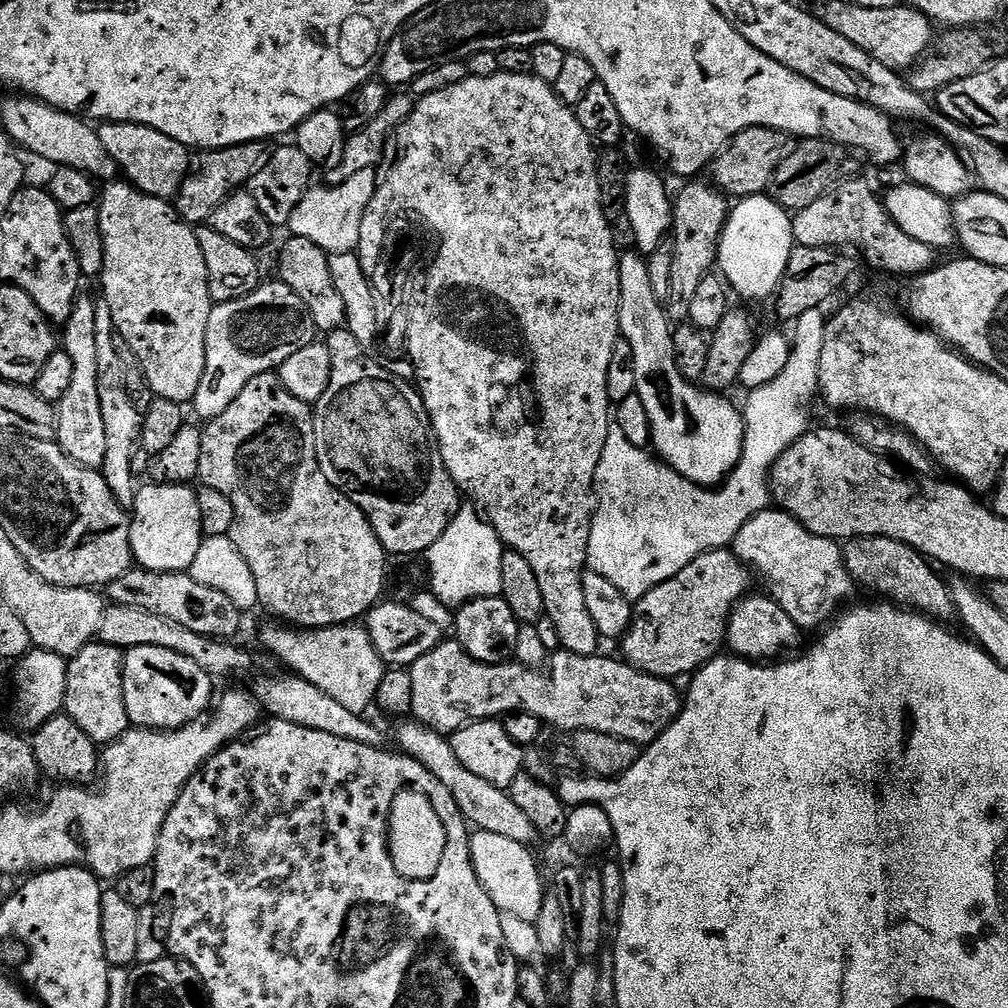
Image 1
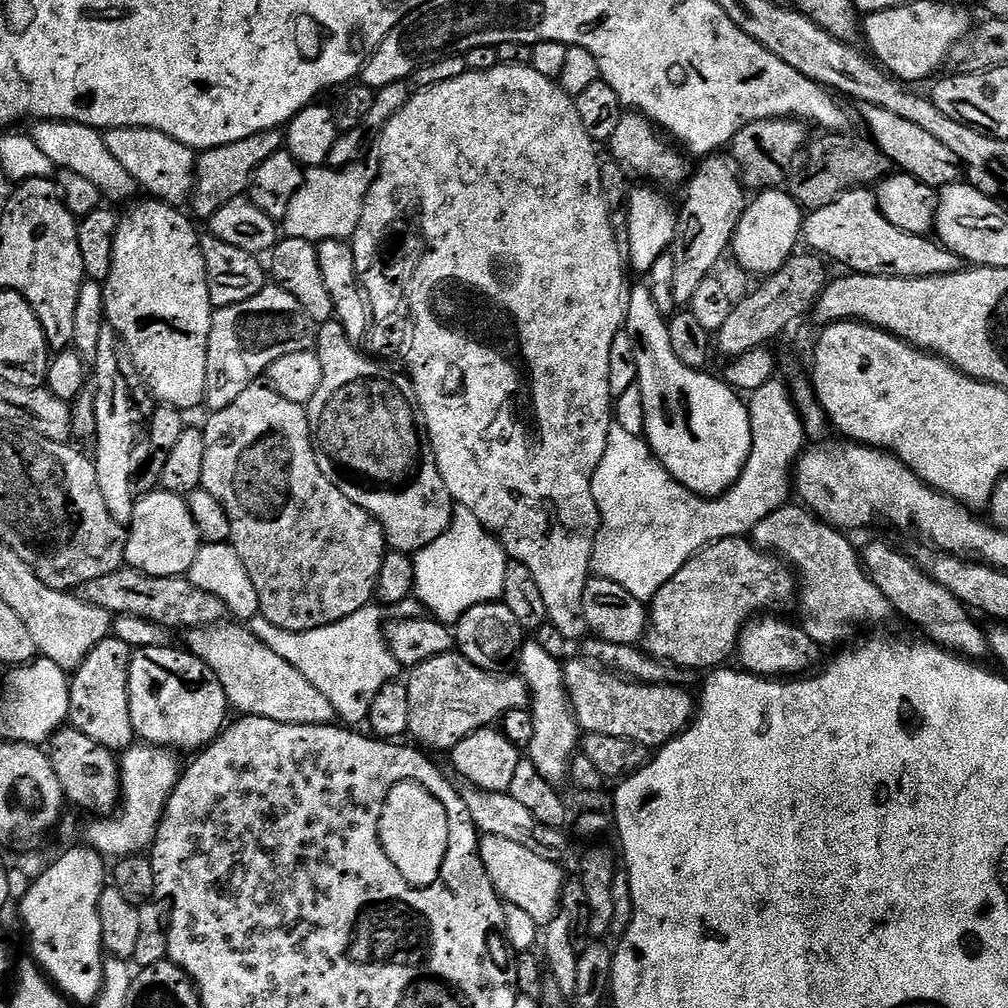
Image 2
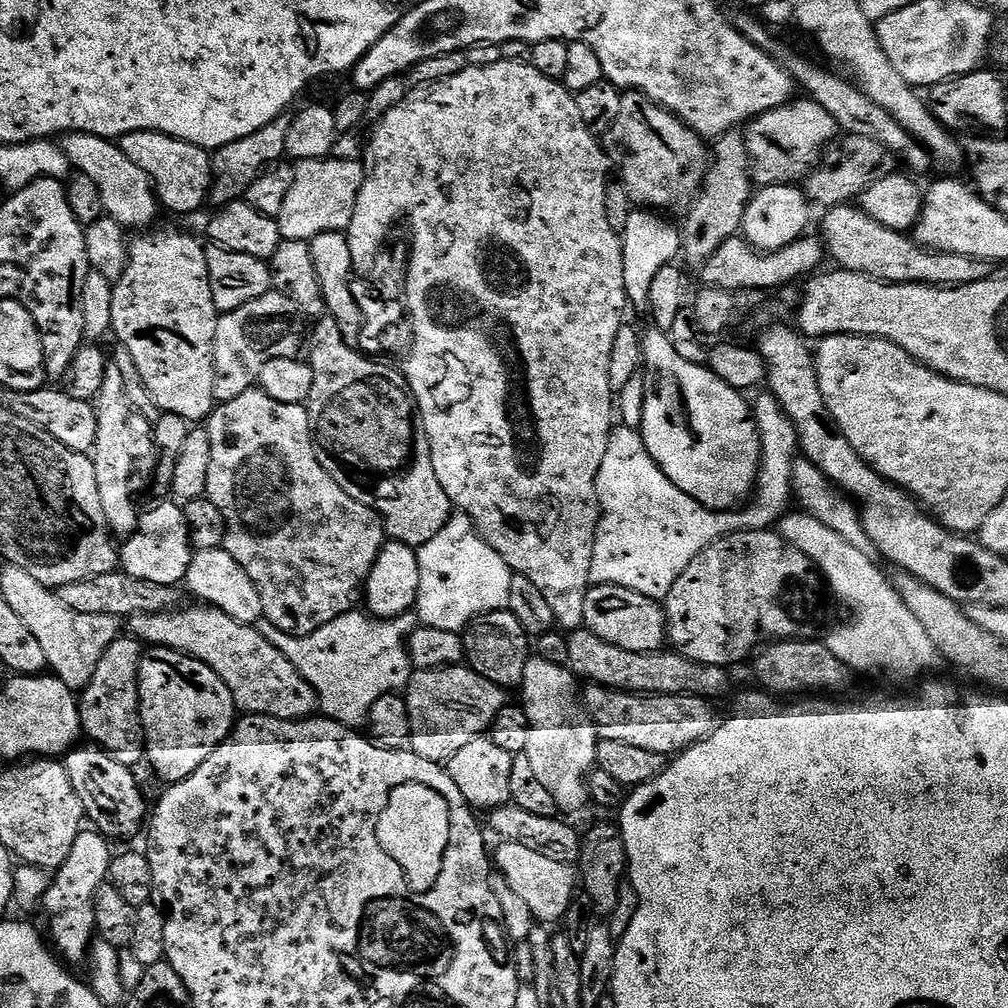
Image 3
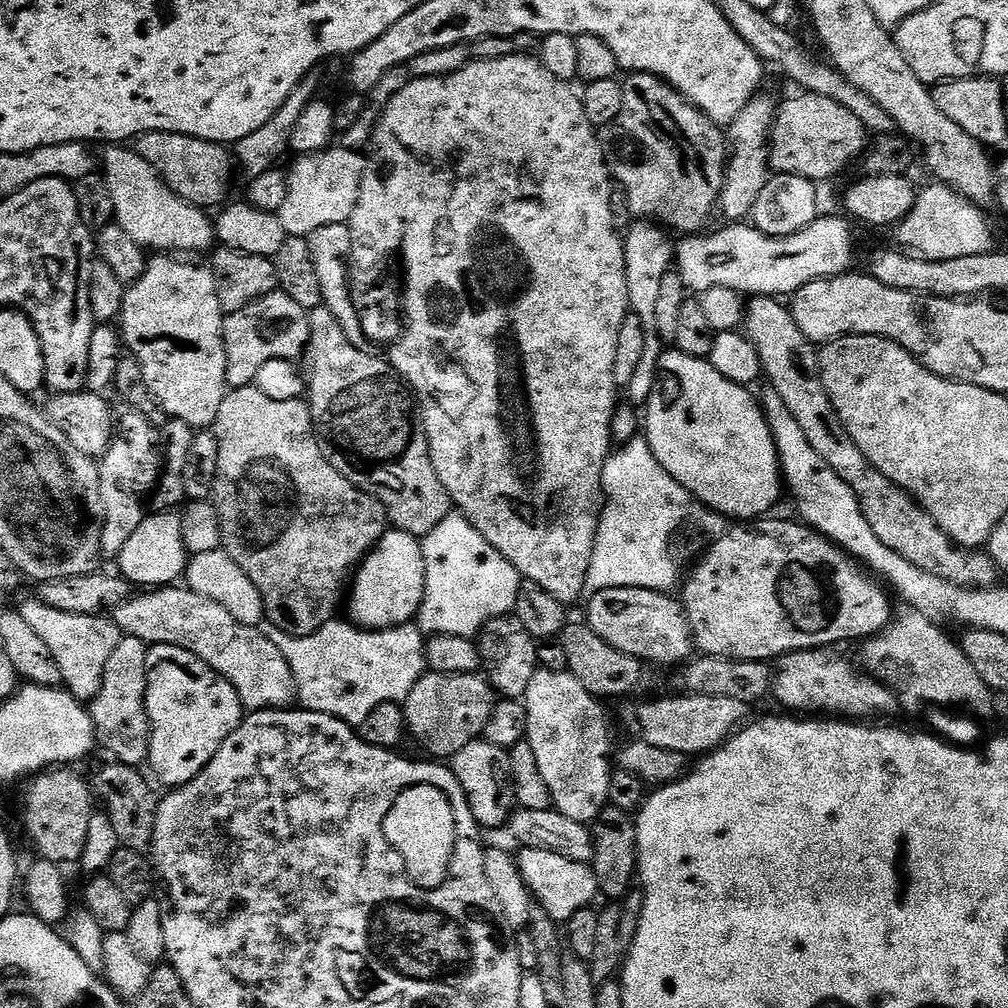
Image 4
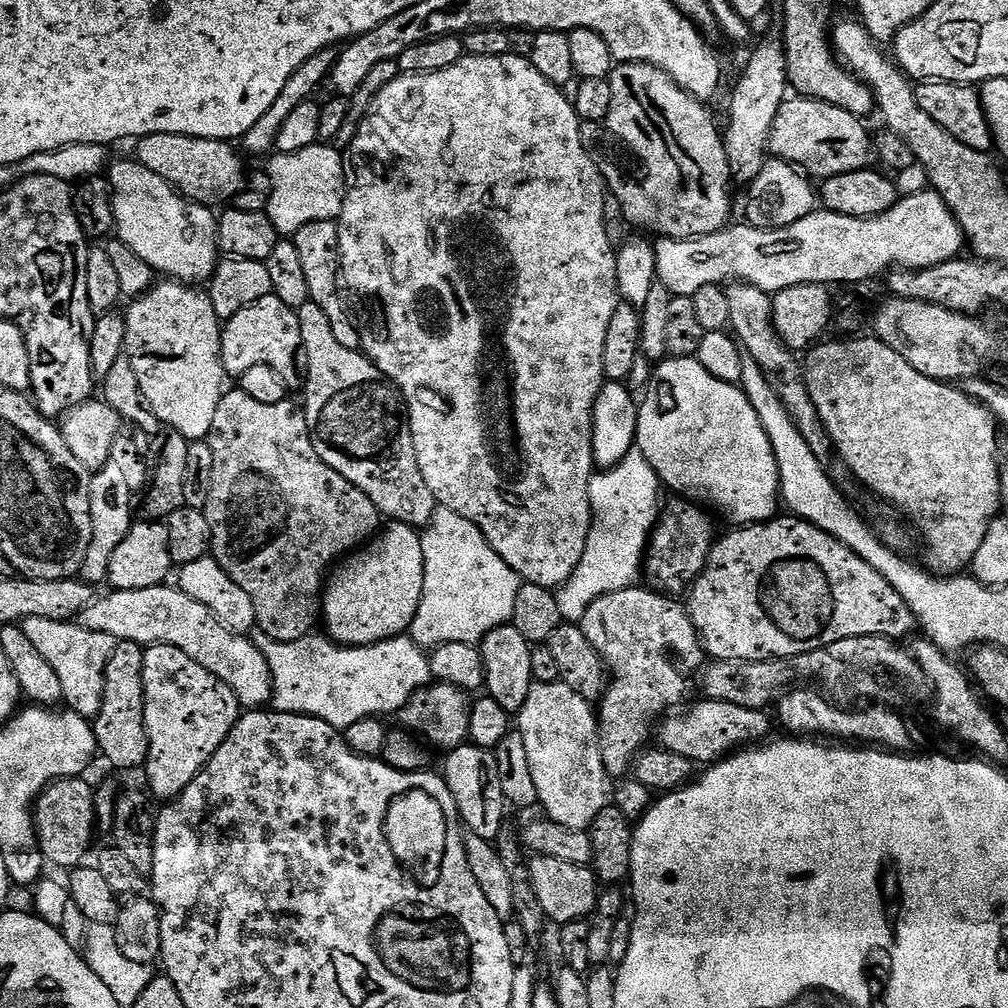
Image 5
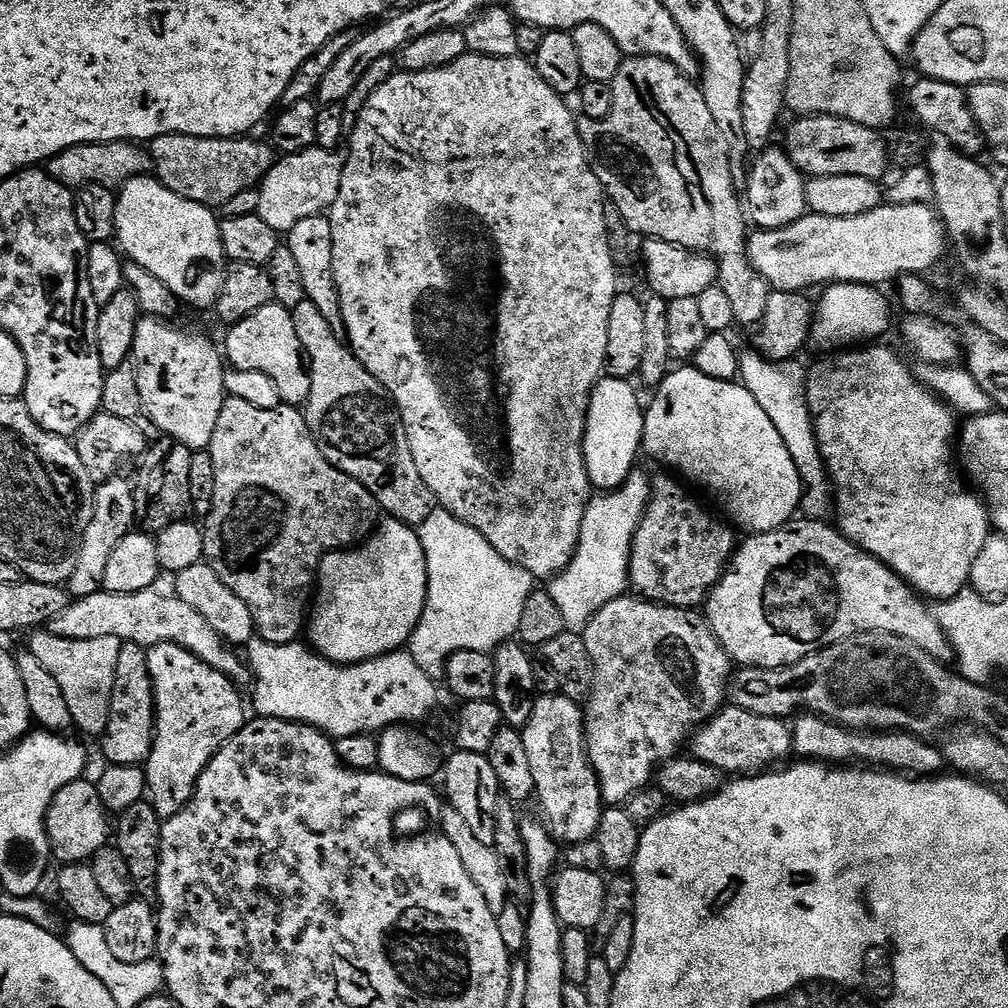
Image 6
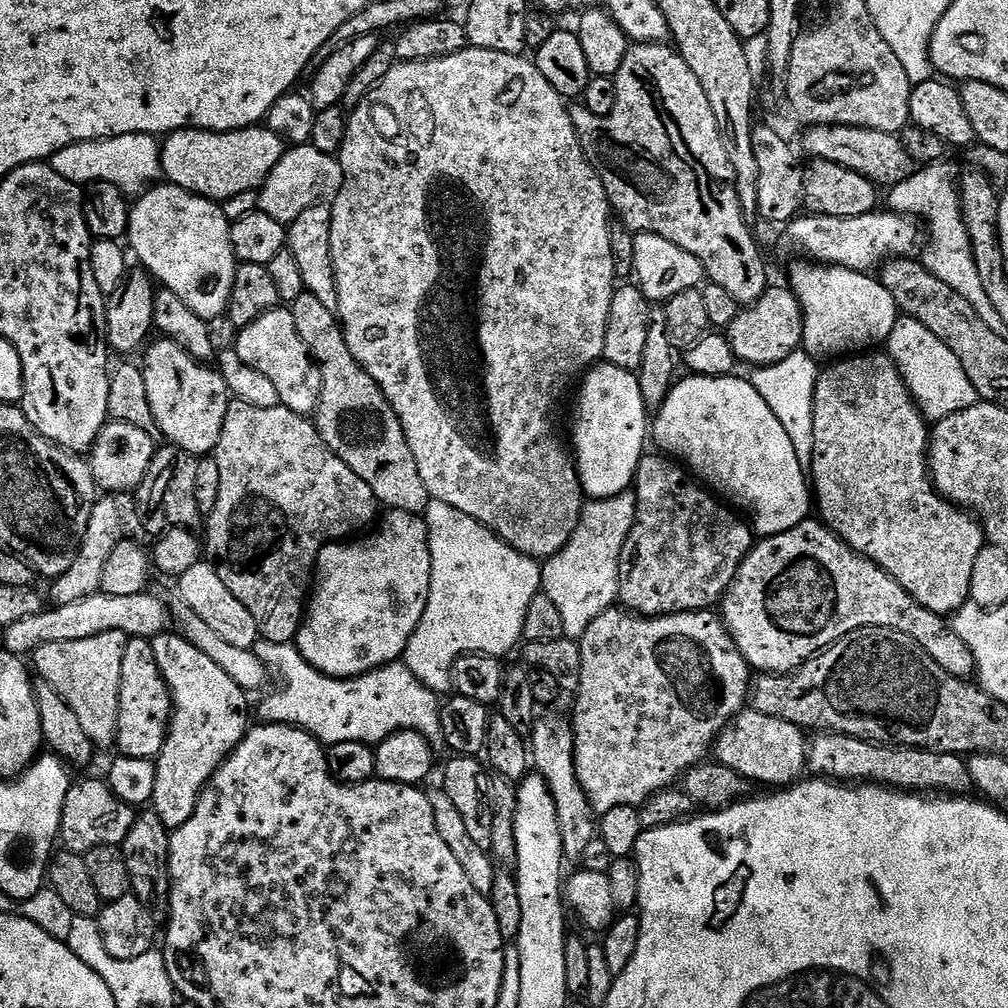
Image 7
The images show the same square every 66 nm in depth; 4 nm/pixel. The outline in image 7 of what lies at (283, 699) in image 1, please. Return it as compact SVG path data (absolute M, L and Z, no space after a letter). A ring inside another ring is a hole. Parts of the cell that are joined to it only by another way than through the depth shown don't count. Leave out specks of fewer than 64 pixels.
M144 592L129 596L97 594L78 598L78 602L66 602L49 607L30 618L22 618L22 622L11 624L3 633L3 647L14 655L24 658L27 657L27 652L28 655L35 653L36 649L50 642L78 642L82 638L94 638L110 630L125 632L129 638L154 637L169 627L168 612L158 597L148 595Z

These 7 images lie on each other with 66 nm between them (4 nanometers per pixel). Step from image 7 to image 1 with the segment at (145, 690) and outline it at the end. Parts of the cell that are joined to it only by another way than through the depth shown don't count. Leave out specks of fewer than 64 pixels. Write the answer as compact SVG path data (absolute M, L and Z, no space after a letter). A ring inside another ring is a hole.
M93 642L87 644L77 656L68 660L66 698L63 711L98 746L112 744L129 731L126 714L126 698L122 694L124 677L124 652L109 644Z

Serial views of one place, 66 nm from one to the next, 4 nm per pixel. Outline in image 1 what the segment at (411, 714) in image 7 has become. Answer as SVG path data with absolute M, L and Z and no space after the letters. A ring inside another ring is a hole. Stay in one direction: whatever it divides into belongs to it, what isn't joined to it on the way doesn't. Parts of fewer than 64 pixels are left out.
M353 622L339 624L336 628L304 630L296 635L300 636L268 628L261 634L260 640L288 667L285 669L318 686L318 690L330 694L330 698L346 706L346 710L364 716L367 708L371 709L376 703L378 682L382 682L386 671L383 658L370 642L367 627Z

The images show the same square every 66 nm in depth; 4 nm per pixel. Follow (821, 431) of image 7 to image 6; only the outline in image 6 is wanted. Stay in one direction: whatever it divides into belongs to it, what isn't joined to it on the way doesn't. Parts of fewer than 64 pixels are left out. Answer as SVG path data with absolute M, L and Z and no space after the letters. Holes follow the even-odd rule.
M864 346L833 353L829 355L832 357L816 363L812 368L809 367L805 377L808 411L813 416L813 431L816 434L816 441L820 443L820 454L824 457L829 473L836 474L836 472L842 471L844 464L848 468L853 467L849 472L841 474L840 484L844 489L841 492L839 489L834 496L835 503L839 505L839 508L841 504L841 520L838 521L838 524L852 543L858 545L863 552L868 552L879 558L887 568L891 568L903 580L907 580L921 597L932 602L951 600L969 583L974 558L978 558L978 554L982 554L982 546L986 546L988 541L990 535L988 505L975 491L967 492L956 481L956 476L952 473L952 446L956 438L956 425L954 426L955 415L951 407L921 384L916 379L913 369L911 367L908 369L890 349L876 347L880 346Z

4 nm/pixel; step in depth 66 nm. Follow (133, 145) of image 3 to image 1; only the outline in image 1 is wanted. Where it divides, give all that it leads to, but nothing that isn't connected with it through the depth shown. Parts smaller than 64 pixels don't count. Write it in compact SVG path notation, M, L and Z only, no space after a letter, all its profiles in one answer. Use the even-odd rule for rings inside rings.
M104 122L99 125L98 131L106 154L110 154L128 183L135 184L154 198L171 201L176 197L182 182L188 177L190 150L186 145L179 144L177 140L158 130L130 122Z

